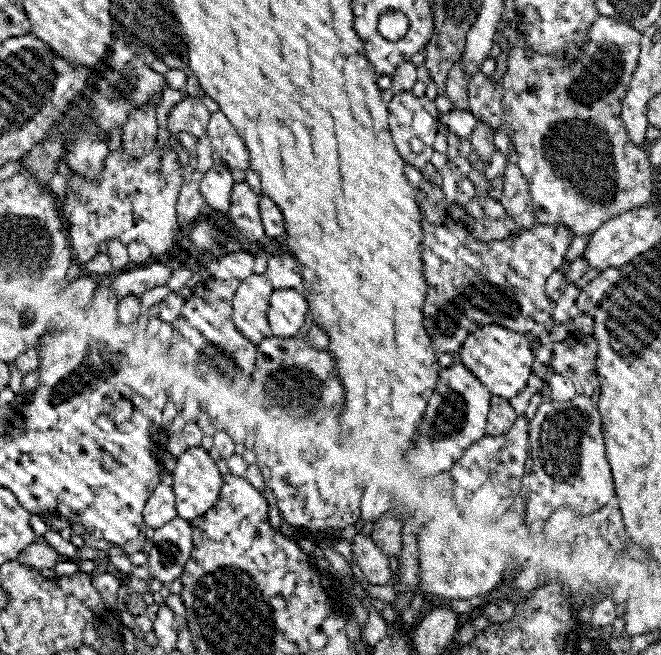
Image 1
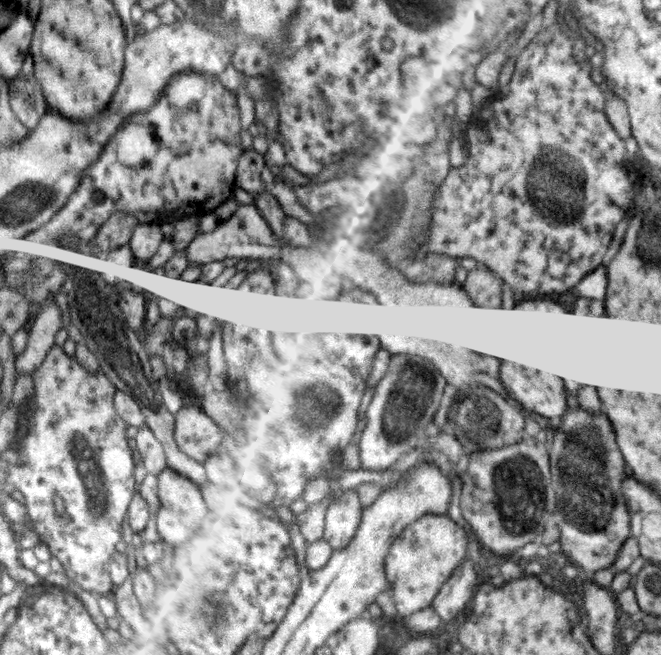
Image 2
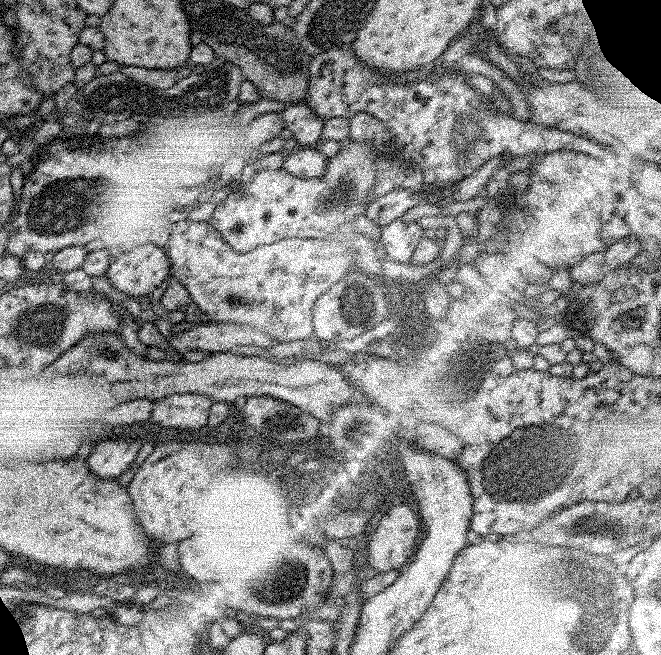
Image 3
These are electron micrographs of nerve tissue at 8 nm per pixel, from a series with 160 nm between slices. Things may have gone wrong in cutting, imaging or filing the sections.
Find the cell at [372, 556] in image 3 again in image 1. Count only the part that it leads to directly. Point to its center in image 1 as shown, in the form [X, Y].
[500, 358]

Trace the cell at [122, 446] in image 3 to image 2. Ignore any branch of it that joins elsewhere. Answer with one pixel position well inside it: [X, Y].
[358, 641]

